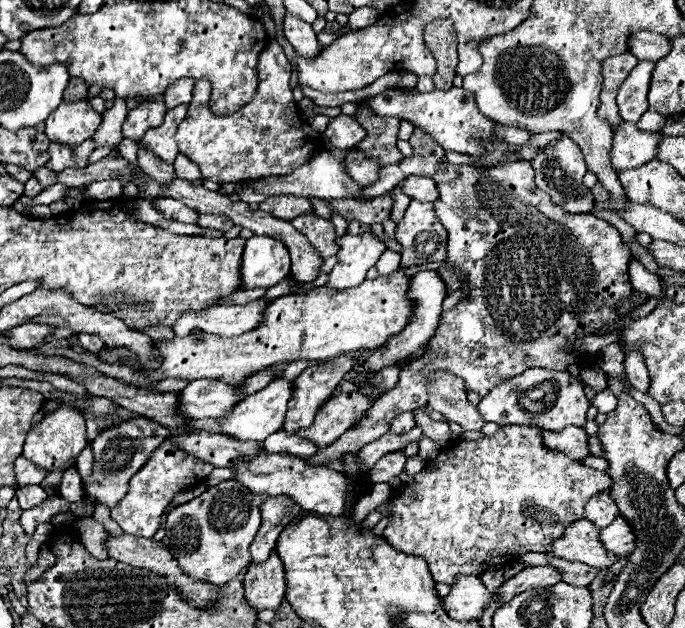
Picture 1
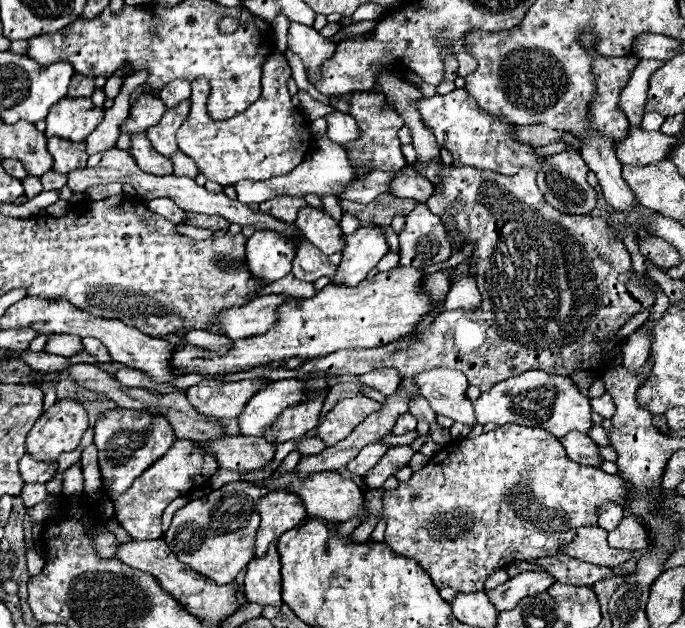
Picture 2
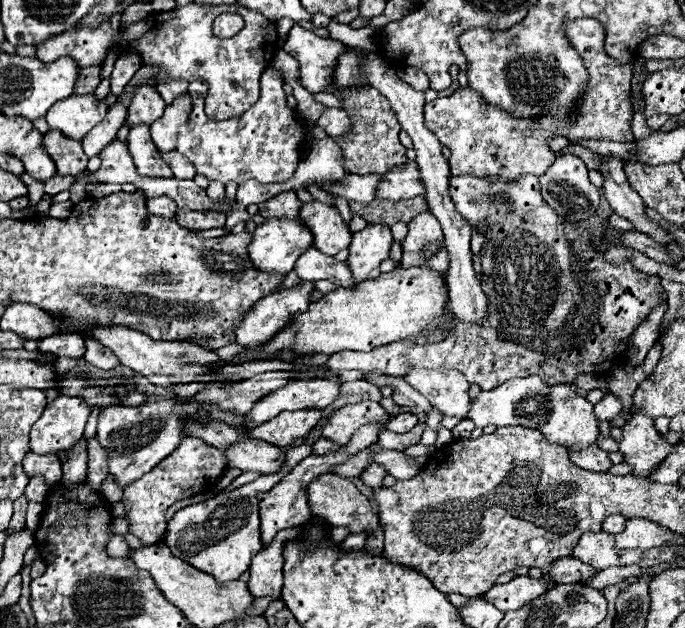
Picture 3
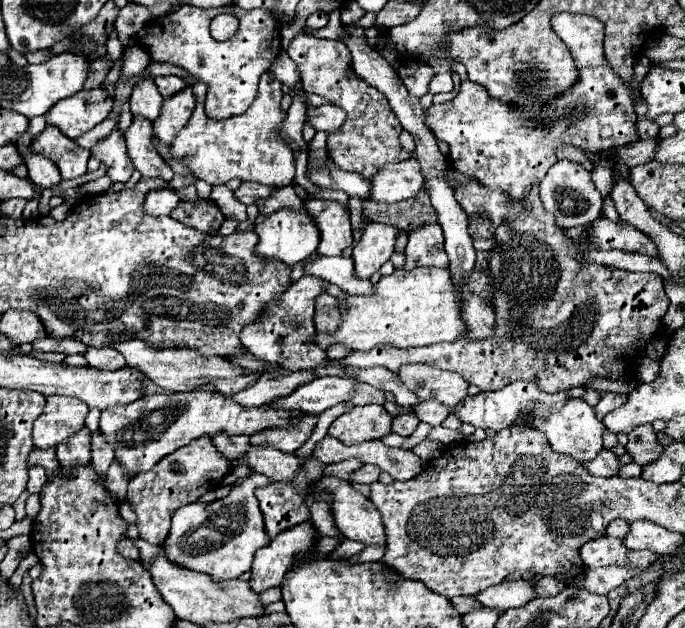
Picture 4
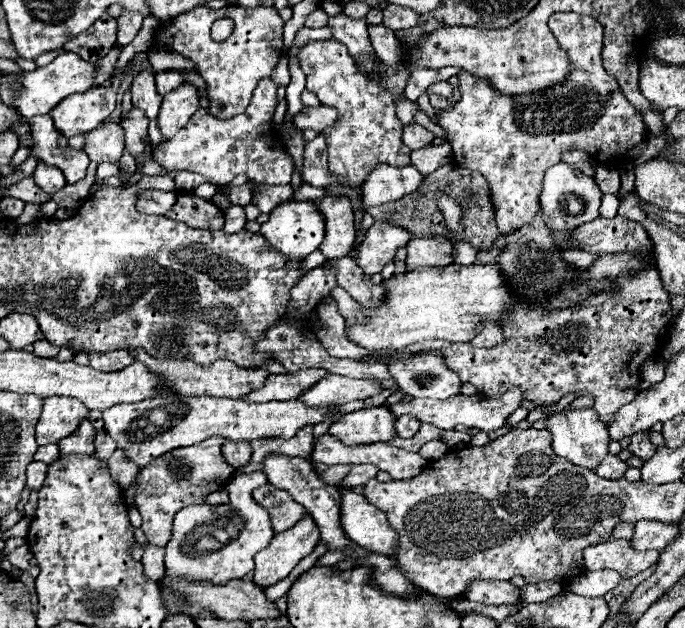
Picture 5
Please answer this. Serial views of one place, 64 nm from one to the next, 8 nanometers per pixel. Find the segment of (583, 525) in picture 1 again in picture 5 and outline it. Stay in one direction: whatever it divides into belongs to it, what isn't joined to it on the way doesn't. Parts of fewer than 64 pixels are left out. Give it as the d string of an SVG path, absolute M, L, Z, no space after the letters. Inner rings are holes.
M610 540L586 548L584 560L588 570L616 570L624 580L628 580L656 564L658 554L658 550L638 552L628 540Z

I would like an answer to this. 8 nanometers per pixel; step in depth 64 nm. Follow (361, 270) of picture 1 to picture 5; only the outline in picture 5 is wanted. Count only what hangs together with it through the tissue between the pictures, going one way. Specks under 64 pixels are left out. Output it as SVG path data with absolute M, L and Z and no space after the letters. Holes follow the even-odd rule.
M374 222L360 246L358 266L368 276L382 272L382 268L394 260L396 250L400 246L406 246L412 238L414 234L406 228L394 226L390 222Z

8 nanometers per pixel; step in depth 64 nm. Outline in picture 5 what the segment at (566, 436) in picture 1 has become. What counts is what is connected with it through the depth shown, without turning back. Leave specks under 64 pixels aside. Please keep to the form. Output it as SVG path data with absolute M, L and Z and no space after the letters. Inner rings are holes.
M610 454L610 456L606 456L602 460L602 464L596 470L596 474L602 476L602 478L606 478L606 480L620 480L620 478L624 478L624 472L626 470L628 470L628 466L618 456L612 456Z

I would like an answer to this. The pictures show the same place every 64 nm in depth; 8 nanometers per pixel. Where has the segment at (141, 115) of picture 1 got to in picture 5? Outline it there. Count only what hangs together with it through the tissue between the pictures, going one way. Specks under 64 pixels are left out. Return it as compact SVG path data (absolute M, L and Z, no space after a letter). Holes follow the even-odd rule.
M152 70L138 72L132 80L130 92L132 92L132 104L142 108L146 112L146 116L150 120L154 120L158 116L158 110L162 104L162 96L158 96L158 92L156 92L154 72Z

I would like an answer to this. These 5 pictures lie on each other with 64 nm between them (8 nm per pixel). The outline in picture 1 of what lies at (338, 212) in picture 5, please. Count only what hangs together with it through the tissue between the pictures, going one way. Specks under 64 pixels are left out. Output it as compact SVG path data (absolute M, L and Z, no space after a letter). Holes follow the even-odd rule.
M310 212L310 214L304 214L304 216L296 216L294 220L292 220L292 226L298 230L298 232L302 232L308 240L310 240L310 244L324 256L324 258L328 258L328 256L334 256L336 252L338 252L338 236L336 236L336 230L334 230L334 226L332 226L332 222L330 220L324 220L324 218L320 218L318 214L314 214L314 212Z

